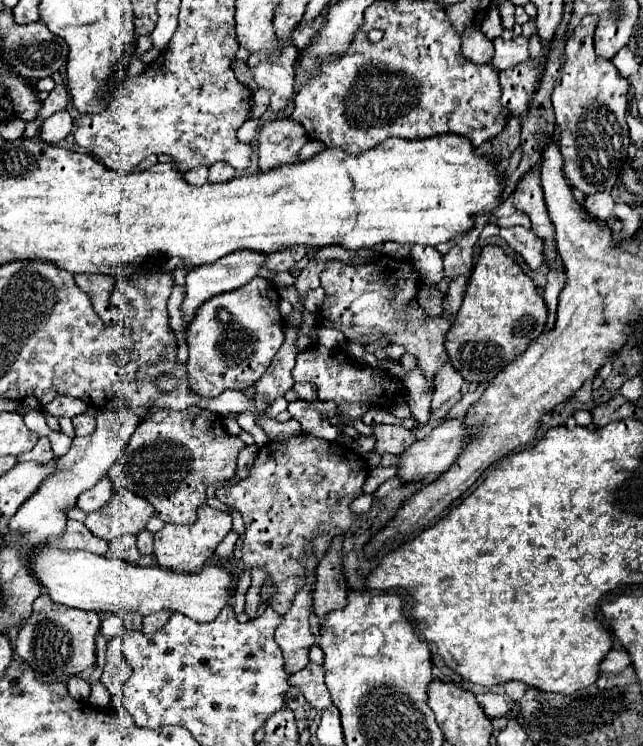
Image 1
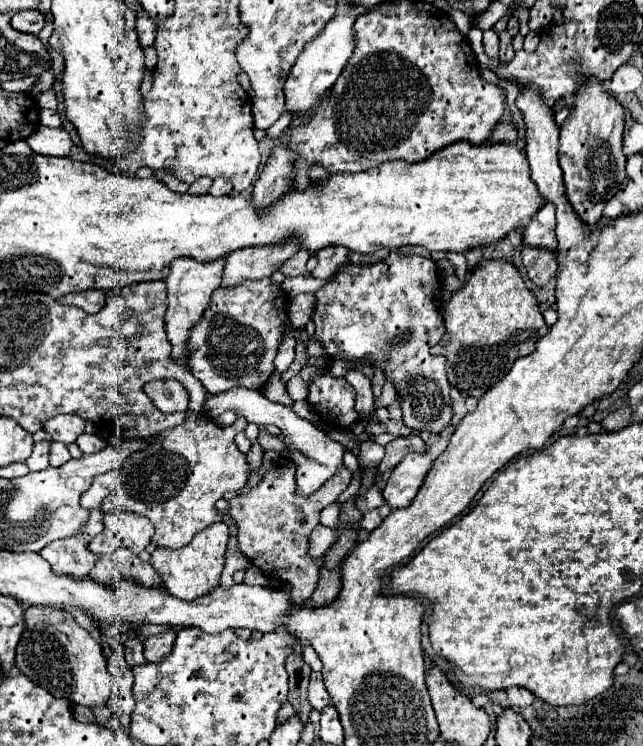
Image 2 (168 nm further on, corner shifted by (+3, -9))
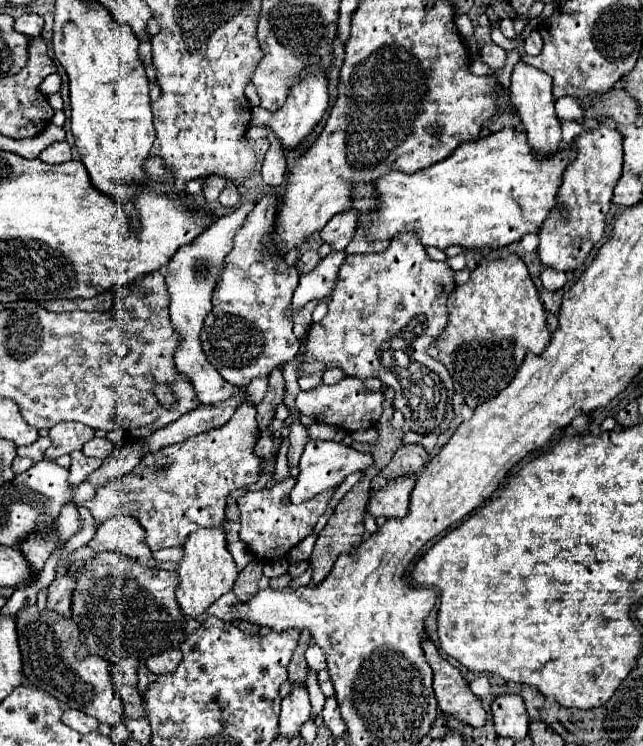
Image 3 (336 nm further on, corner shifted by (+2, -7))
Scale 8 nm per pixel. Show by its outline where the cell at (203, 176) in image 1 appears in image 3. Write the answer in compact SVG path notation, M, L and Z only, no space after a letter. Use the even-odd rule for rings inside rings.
M210 175L210 177L206 177L206 181L204 181L204 199L208 201L208 203L214 203L214 201L218 201L218 195L222 193L222 189L226 187L226 179L222 179L222 177L218 177L218 175Z

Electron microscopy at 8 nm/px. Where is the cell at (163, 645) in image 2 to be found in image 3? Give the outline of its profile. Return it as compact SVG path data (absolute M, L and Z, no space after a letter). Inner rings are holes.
M172 647L160 655L154 655L146 661L146 667L154 673L154 675L166 675L166 673L174 673L178 663L182 661L182 653L178 647Z

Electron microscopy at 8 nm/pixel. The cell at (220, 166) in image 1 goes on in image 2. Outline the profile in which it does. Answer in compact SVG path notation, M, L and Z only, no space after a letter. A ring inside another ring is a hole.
M223 177L213 179L213 185L211 185L211 189L209 189L209 193L215 195L215 197L219 197L219 195L229 195L231 191L233 191L231 181L229 181L229 179L223 179Z

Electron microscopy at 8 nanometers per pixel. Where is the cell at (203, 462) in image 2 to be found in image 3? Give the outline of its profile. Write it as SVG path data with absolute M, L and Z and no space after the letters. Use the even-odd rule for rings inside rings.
M242 403L242 407L236 409L232 419L218 427L204 431L200 435L194 435L182 443L168 445L162 451L156 451L154 455L146 455L140 465L136 465L128 475L122 479L116 479L114 483L108 483L106 487L98 489L98 503L96 497L92 497L86 507L92 513L92 517L98 523L104 523L106 519L118 517L118 515L130 515L140 521L140 525L146 531L146 545L152 551L164 549L164 547L182 547L198 529L204 527L220 527L224 521L224 509L226 509L226 497L248 483L256 483L260 475L260 463L262 459L254 455L254 445L260 437L258 421L256 421L256 407L252 403Z

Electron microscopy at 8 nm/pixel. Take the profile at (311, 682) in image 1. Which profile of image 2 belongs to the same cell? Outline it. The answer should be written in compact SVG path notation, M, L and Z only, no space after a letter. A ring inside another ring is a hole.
M311 673L311 679L309 679L309 703L315 711L321 711L329 705L329 693L325 691L325 685L323 685L323 679L321 679L321 673Z

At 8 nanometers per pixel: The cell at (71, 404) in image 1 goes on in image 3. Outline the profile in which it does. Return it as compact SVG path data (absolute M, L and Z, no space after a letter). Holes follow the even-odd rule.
M58 423L50 429L52 445L46 451L44 459L56 459L60 455L70 455L72 451L80 451L86 441L94 437L94 429L82 423Z

